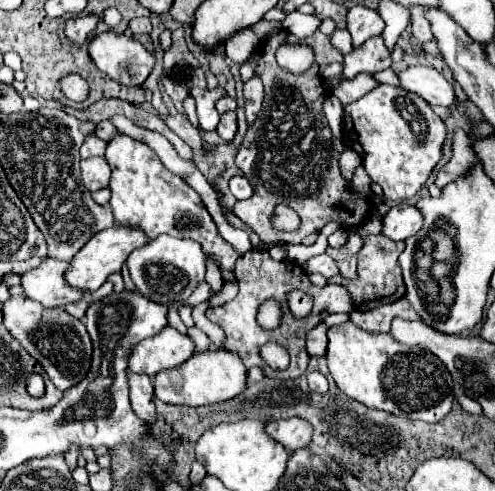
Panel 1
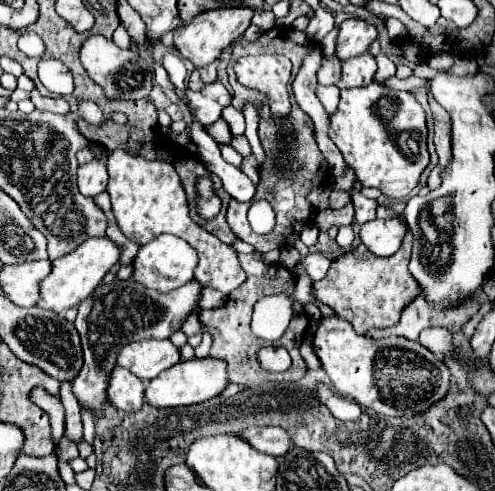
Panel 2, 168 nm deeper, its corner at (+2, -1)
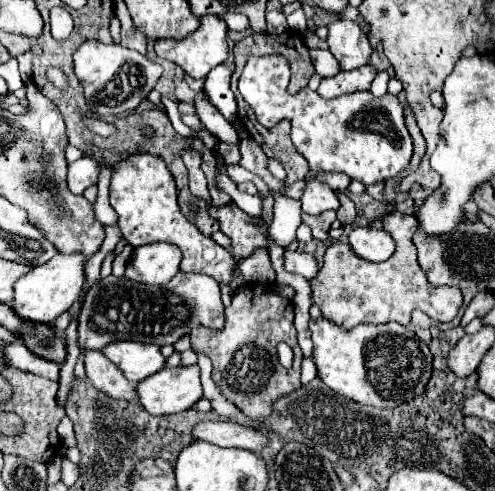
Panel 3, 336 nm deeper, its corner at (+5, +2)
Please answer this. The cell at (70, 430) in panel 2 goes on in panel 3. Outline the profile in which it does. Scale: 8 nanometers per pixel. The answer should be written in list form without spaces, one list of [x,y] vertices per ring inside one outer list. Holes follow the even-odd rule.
[[[4,344],[4,354],[10,360],[10,366],[16,366],[20,370],[34,372],[38,376],[46,376],[50,380],[60,380],[60,366],[54,362],[48,362],[40,356],[34,356],[24,344]]]

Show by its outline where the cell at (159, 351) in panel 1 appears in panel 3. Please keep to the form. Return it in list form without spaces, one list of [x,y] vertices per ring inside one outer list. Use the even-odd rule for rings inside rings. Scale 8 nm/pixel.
[[[120,340],[114,344],[108,344],[102,348],[106,358],[116,364],[128,382],[138,384],[140,380],[152,376],[154,372],[164,368],[164,356],[160,354],[160,348],[154,344],[142,344],[142,342],[130,342]]]

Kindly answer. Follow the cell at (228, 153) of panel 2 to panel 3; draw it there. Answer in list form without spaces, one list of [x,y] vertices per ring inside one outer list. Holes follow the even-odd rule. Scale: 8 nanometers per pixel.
[[[239,164],[228,165],[227,172],[229,177],[234,181],[235,184],[240,184],[243,182],[251,182],[258,188],[261,194],[266,195],[269,191],[268,186],[259,176],[246,170]]]

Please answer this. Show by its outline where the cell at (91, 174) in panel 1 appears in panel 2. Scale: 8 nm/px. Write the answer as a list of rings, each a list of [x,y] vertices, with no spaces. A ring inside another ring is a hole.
[[[91,161],[91,163],[79,165],[77,185],[83,195],[95,197],[95,195],[103,193],[107,187],[107,179],[109,179],[109,175],[107,175],[107,167],[103,161]]]

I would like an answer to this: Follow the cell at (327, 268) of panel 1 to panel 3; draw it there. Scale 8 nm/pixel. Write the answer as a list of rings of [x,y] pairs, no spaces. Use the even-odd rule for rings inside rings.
[[[286,250],[284,252],[284,268],[288,272],[296,272],[296,274],[304,274],[306,278],[314,278],[318,272],[318,264],[314,260],[314,256],[310,254],[300,254],[300,252],[292,252]]]

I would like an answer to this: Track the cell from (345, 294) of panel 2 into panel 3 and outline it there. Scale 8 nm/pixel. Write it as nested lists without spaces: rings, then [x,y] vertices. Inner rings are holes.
[[[392,212],[382,222],[384,230],[396,242],[396,252],[386,262],[366,262],[358,258],[344,242],[334,242],[328,246],[322,268],[318,270],[316,278],[310,280],[314,304],[322,310],[322,316],[342,328],[354,328],[358,324],[384,324],[390,320],[408,326],[412,310],[420,308],[438,322],[450,322],[462,306],[462,294],[458,288],[438,290],[436,286],[428,284],[426,274],[416,260],[416,248],[412,242],[418,220],[402,212]]]

